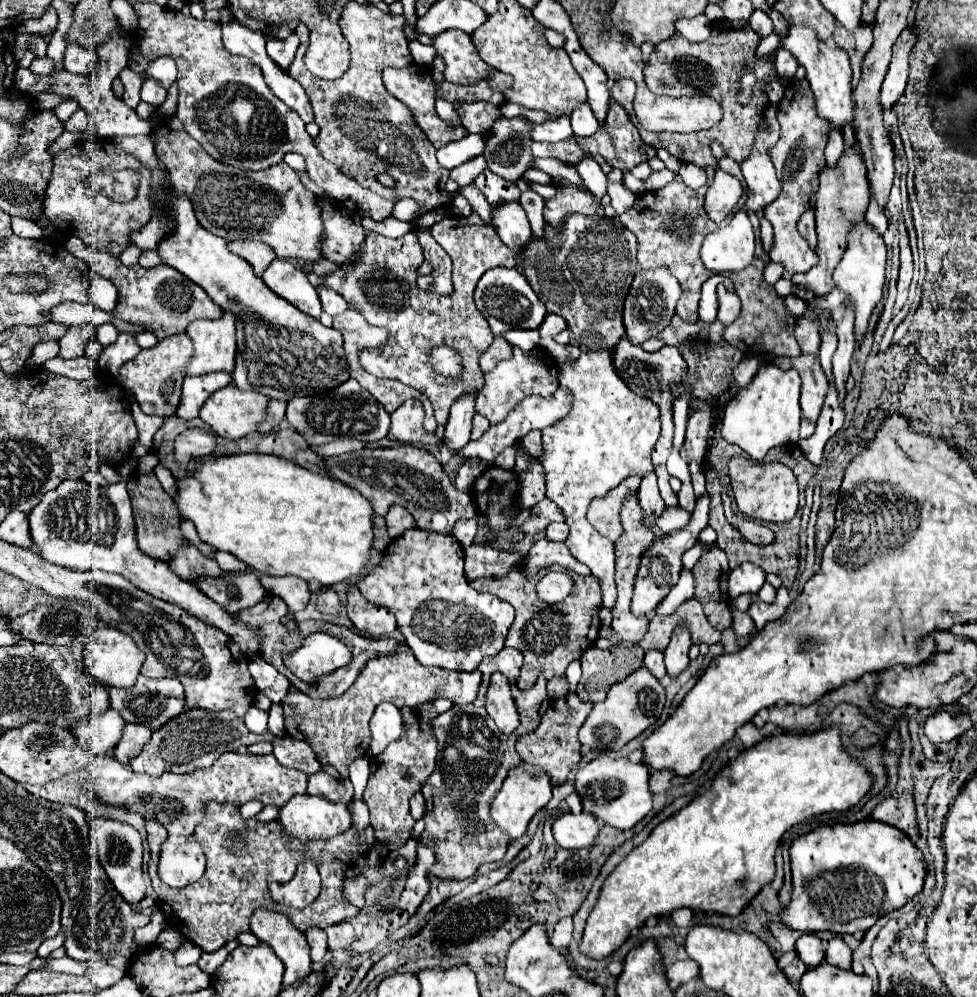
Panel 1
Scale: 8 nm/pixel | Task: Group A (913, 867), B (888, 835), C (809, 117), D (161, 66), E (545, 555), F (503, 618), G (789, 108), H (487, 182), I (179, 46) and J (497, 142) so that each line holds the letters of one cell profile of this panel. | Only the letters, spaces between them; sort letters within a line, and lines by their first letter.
A B
C G
D
E
F
H
I
J

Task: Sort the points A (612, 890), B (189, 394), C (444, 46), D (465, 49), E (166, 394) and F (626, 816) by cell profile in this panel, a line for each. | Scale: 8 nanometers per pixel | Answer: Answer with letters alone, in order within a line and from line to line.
A
B
C D
E
F

